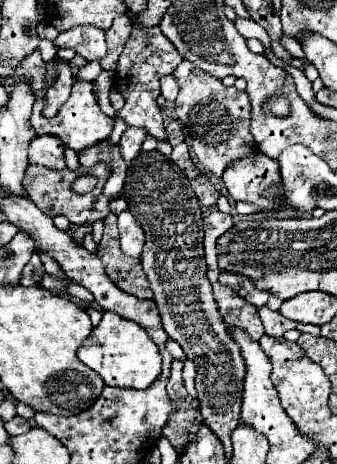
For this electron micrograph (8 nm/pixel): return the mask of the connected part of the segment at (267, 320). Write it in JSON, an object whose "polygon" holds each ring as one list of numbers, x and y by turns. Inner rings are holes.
{"polygon":[[262,307,258,309,260,313,260,319,262,319,262,325,266,329,266,335,268,337,282,337,286,331,290,329,298,329,298,331,304,331,304,333,310,333,314,337,320,337,320,327,318,325,302,325,302,323,294,323,290,319,284,319,278,311,270,311,268,307]]}

